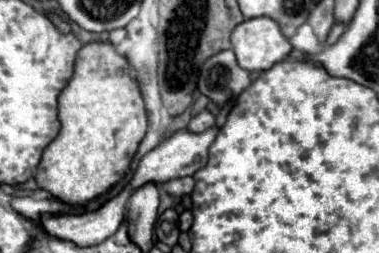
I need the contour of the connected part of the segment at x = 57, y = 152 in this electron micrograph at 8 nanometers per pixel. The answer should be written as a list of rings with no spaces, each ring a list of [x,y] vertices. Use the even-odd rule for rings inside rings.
[[[89,43],[83,45],[83,49],[77,53],[75,73],[59,93],[59,121],[61,133],[43,151],[41,163],[35,173],[35,181],[41,189],[45,189],[63,203],[87,205],[89,201],[93,201],[125,177],[129,163],[137,153],[137,147],[147,131],[147,115],[139,85],[131,75],[125,57],[117,55],[113,45]]]

